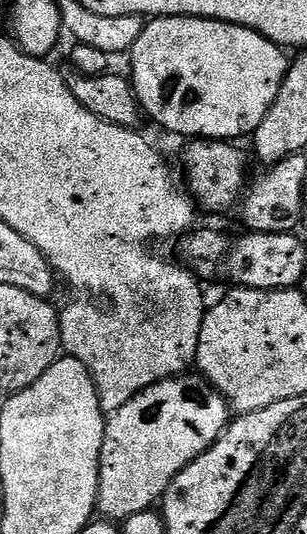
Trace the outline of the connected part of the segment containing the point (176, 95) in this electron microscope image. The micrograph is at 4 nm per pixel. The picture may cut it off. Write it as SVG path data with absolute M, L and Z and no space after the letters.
M157 16L149 19L144 25L142 34L134 42L130 51L132 58L132 72L130 79L132 89L136 91L136 101L140 103L143 115L148 116L160 128L165 128L168 132L173 132L176 136L188 136L187 138L203 138L205 140L227 140L229 142L239 141L239 136L251 137L255 133L256 127L266 118L270 106L274 106L274 98L278 98L278 90L284 84L284 75L288 72L290 63L285 49L273 40L267 40L260 32L255 32L249 28L242 27L241 24L227 24L221 20L207 20L201 16Z

